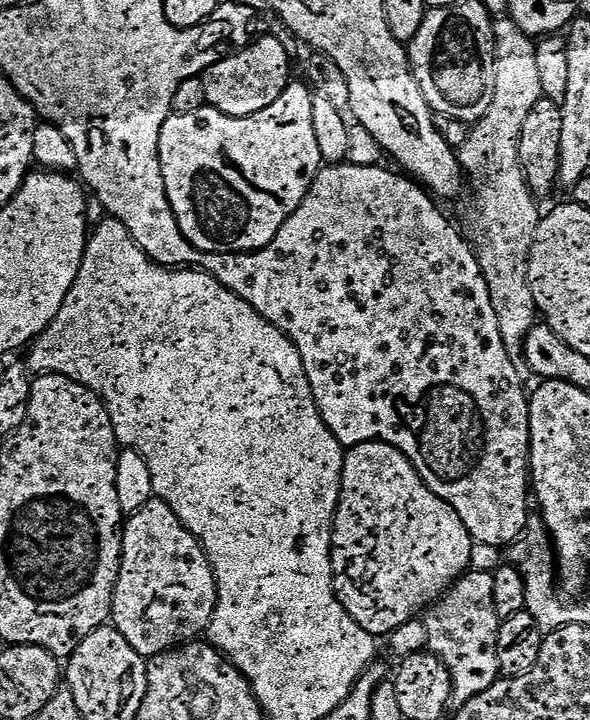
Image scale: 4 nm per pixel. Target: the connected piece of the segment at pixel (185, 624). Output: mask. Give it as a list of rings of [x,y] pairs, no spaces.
[[[154,498],[142,506],[142,510],[131,513],[124,530],[124,561],[122,574],[114,602],[114,626],[145,658],[161,656],[182,648],[185,644],[194,644],[200,636],[209,631],[212,619],[218,610],[220,587],[216,581],[216,571],[208,557],[208,551],[197,536],[191,532],[174,514],[174,506],[164,500]]]

